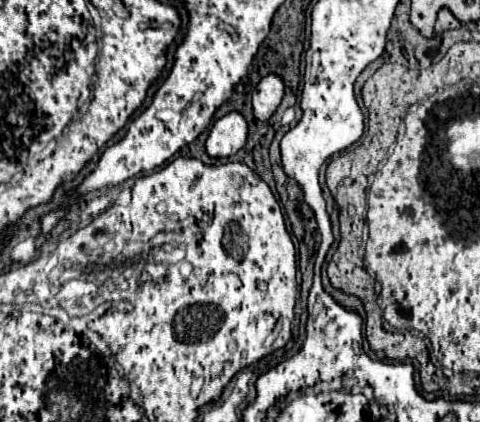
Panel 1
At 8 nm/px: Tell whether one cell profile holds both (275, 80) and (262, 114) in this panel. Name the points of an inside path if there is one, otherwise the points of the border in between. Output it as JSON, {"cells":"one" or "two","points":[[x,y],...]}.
{"cells":"one","points":[[269,97]]}

